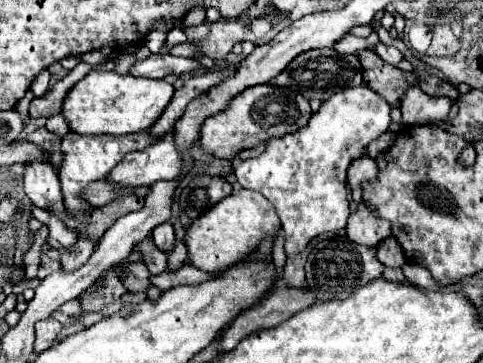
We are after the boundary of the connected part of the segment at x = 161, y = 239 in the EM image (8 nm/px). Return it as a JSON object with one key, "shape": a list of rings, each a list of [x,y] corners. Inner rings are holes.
{"shape":[[[165,222],[165,224],[159,224],[155,230],[153,230],[153,240],[157,244],[159,250],[163,252],[169,252],[173,250],[173,240],[175,240],[175,234],[173,234],[173,224],[171,222]]]}

